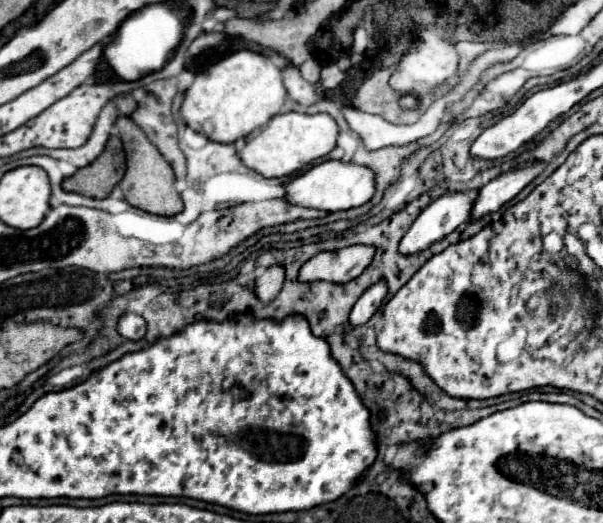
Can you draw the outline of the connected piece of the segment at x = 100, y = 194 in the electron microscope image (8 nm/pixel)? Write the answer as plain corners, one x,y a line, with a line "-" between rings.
111,136
103,154
73,176
63,180
65,192
77,192
89,198
105,198
125,174
125,154
119,136

